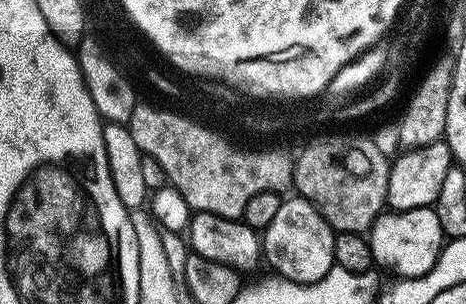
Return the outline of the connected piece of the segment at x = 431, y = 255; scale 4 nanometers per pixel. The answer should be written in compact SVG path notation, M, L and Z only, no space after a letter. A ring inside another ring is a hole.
M433 207L412 211L383 211L368 230L370 250L375 266L395 273L395 278L412 278L432 271L444 246L444 234L440 219Z

